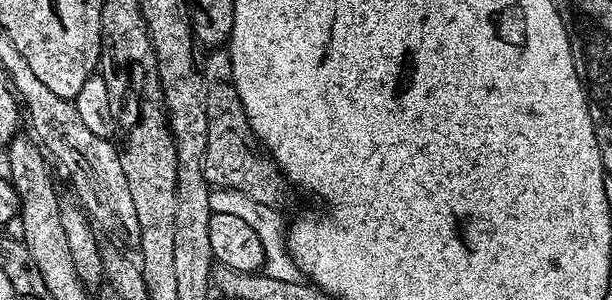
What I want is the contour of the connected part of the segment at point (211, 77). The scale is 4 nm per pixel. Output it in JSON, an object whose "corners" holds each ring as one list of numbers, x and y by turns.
{"corners":[[212,49,202,59,204,76,204,100,206,101,206,121,208,140,204,158,204,176,216,189,234,189,262,205,283,208,288,199,290,184,280,172,272,156,256,140,256,134,246,121,246,113,240,104,236,86,232,83,232,66,227,50]]}

